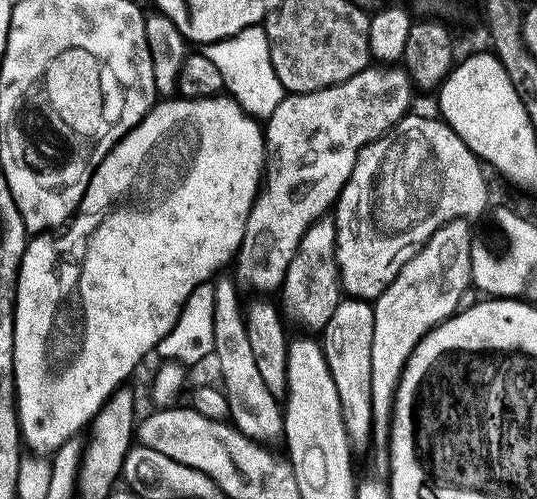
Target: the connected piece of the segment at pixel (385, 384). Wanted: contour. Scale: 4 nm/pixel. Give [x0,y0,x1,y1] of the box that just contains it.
[369,219,471,479]

